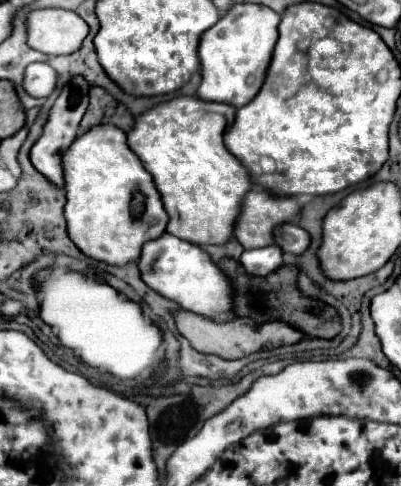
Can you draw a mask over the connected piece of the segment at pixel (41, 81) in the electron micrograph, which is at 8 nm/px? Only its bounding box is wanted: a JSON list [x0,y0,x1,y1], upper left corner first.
[25,64,59,98]

